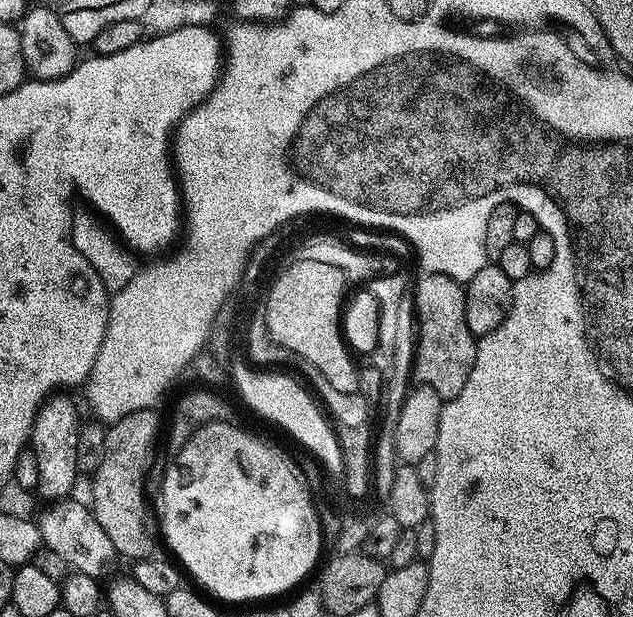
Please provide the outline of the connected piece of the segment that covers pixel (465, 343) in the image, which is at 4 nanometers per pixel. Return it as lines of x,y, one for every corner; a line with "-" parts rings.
420,273
419,283
414,283
414,321
417,323
417,339
415,342
413,378
416,383
433,388
437,396
450,400
465,388
465,380
475,367
477,356
477,339
469,332
469,324
465,324
465,289
457,280
444,274

